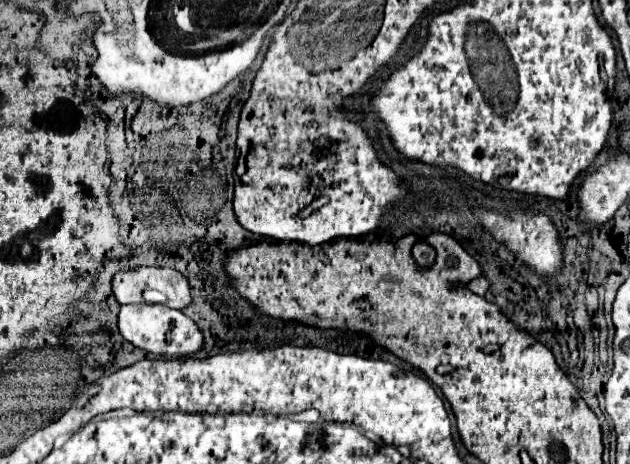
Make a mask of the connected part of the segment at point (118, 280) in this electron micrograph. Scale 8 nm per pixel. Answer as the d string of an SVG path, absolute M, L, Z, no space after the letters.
M140 267L134 271L120 271L114 275L112 291L118 303L144 302L143 294L146 289L156 289L166 299L165 304L172 309L184 309L192 303L188 279L176 269L162 267Z

